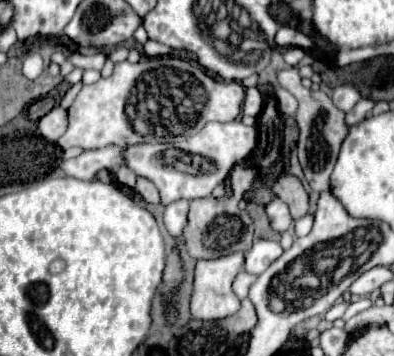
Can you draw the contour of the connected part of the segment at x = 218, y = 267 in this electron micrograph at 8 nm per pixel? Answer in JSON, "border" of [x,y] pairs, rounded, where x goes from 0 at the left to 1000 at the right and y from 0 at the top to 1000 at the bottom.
{"border":[[[586,711],[556,728],[510,728],[495,739],[495,789],[485,829],[485,885],[510,902],[546,902],[602,879],[607,840],[586,817],[596,772],[617,756],[617,711]]]}

